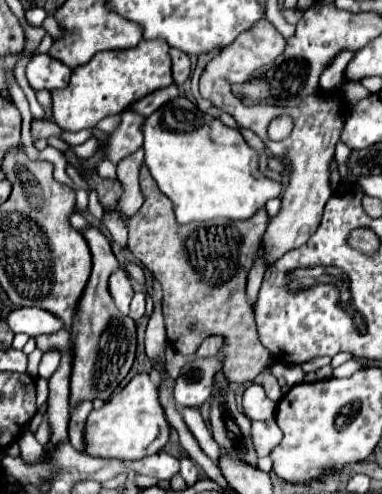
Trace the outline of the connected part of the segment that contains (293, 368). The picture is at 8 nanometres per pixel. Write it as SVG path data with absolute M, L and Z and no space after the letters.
M275 365L273 369L273 375L275 377L285 377L287 379L287 385L299 385L303 383L303 369L299 365Z

